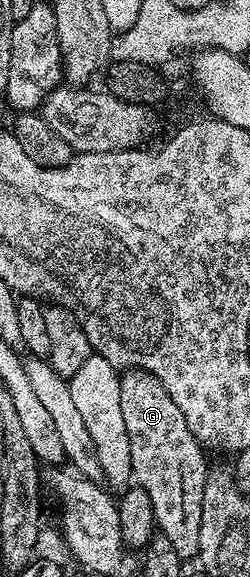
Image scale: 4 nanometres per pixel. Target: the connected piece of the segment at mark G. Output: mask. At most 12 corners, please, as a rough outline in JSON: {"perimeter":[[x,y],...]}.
{"perimeter":[[153,374],[120,387],[133,479],[180,559],[200,550],[210,473]]}

